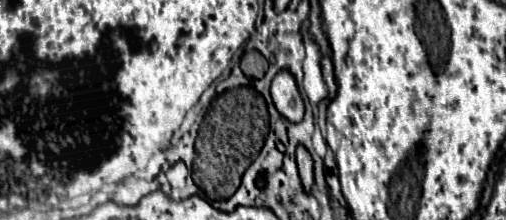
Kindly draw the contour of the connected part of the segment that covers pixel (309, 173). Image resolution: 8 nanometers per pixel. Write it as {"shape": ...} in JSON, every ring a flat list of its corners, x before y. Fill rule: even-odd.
{"shape":[[303,145,297,147,297,167,299,167,303,187,311,189,311,185,313,185,313,159]]}

